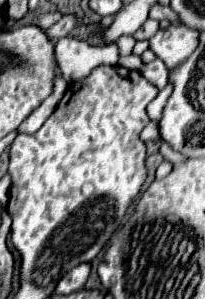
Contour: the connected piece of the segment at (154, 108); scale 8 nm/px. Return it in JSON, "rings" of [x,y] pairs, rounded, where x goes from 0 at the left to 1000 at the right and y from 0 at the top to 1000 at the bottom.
{"rings":[[[815,284],[795,304],[776,304],[776,318],[717,351],[717,378],[727,378],[727,391],[737,398],[756,398],[756,405],[776,405],[785,398],[785,371],[795,371],[795,351],[815,344],[815,331],[824,331],[824,318],[834,318],[834,304],[844,304],[844,291],[834,284]]]}

